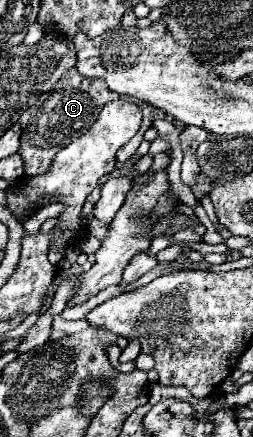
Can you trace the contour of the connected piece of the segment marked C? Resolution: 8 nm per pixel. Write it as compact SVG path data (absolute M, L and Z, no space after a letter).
M70 68L54 84L54 88L50 92L42 94L38 98L38 102L32 108L28 108L26 112L22 112L22 116L20 116L22 138L20 138L18 154L24 160L26 176L38 176L38 174L48 172L60 146L66 146L66 144L70 144L72 138L84 134L88 130L88 126L96 120L102 106L114 98L122 98L122 94L112 92L104 84L104 80L84 78L82 74L78 74L76 68Z

